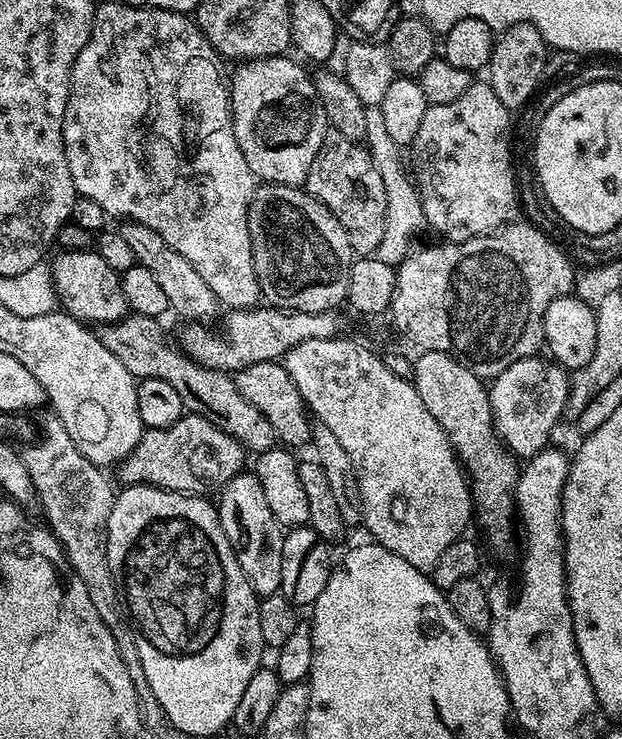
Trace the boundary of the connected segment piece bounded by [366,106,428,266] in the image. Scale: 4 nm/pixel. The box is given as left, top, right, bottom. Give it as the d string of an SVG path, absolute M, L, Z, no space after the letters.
M379 107L368 108L366 114L366 147L372 155L378 175L382 177L382 186L386 186L386 230L382 233L382 242L378 242L378 250L374 253L375 259L393 266L399 266L413 251L412 235L416 228L428 228L428 219L424 217L420 189L416 187L409 169L400 161L401 145L390 138L386 125L382 123L382 114Z

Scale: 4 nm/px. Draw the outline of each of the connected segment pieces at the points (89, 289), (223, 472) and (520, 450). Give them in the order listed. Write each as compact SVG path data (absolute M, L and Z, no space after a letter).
M96 250L61 251L56 261L51 261L53 286L59 307L74 319L88 326L114 324L129 315L126 294L122 294L121 273L110 268L105 258Z
M185 414L174 426L165 428L150 428L145 431L136 448L118 464L120 484L151 484L153 488L165 488L167 492L183 492L185 494L216 494L225 488L240 472L245 471L244 456L246 449L230 434L218 430L214 422L201 416Z
M539 355L522 358L514 366L506 366L490 384L488 397L496 432L505 448L517 458L537 456L549 447L551 440L548 439L568 407L569 373L551 359L540 359Z

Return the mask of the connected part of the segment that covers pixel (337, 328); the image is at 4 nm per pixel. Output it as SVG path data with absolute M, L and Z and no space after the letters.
M257 306L233 308L224 320L224 336L208 328L204 322L188 322L180 332L179 347L191 360L219 372L235 374L241 368L254 366L254 362L279 361L294 346L310 342L314 338L337 339L344 328L344 316L340 308L321 312L289 312L282 308Z

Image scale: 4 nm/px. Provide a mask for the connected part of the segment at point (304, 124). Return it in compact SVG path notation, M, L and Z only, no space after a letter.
M287 55L268 56L264 60L246 60L239 65L240 68L233 76L230 76L230 87L232 89L232 118L234 120L234 134L238 138L238 146L242 150L242 154L246 158L246 166L250 166L250 170L255 174L257 181L267 182L270 184L290 184L293 186L303 185L304 180L308 176L310 166L314 162L314 158L318 154L318 150L324 141L325 132L329 131L328 119L324 116L322 106L316 103L316 86L310 79L310 72L303 68L303 63L295 64L294 61L288 60Z

